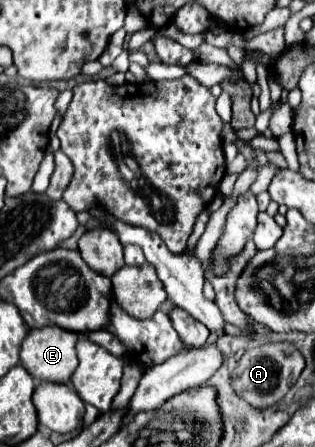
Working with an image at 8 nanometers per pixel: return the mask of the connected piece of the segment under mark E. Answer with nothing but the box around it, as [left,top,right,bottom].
[20,326,78,382]

